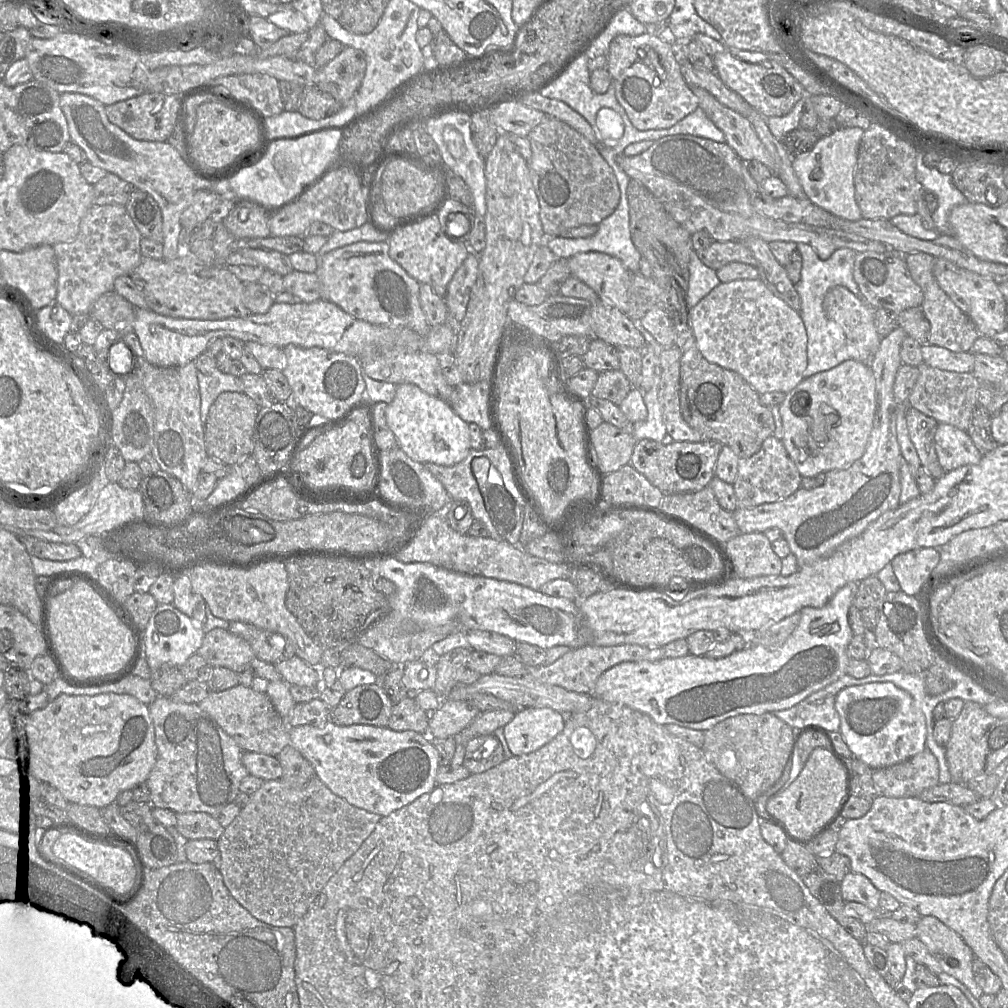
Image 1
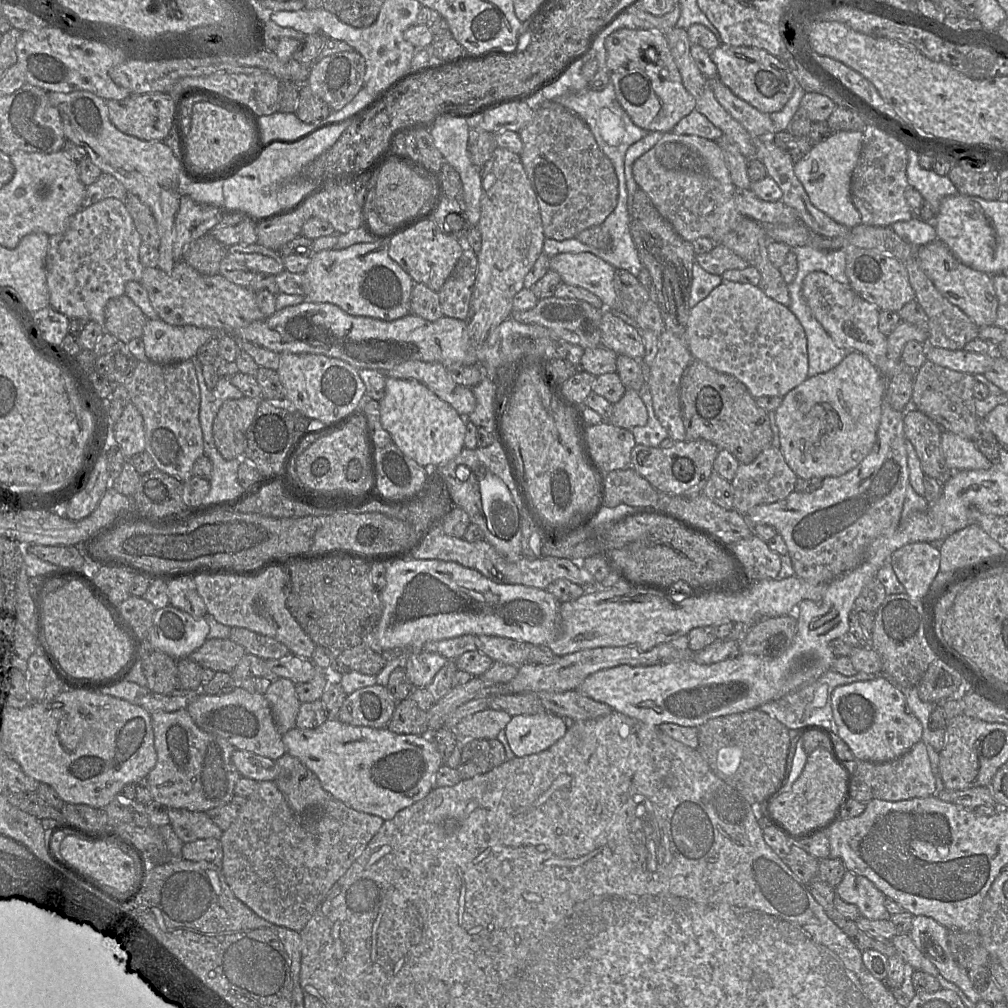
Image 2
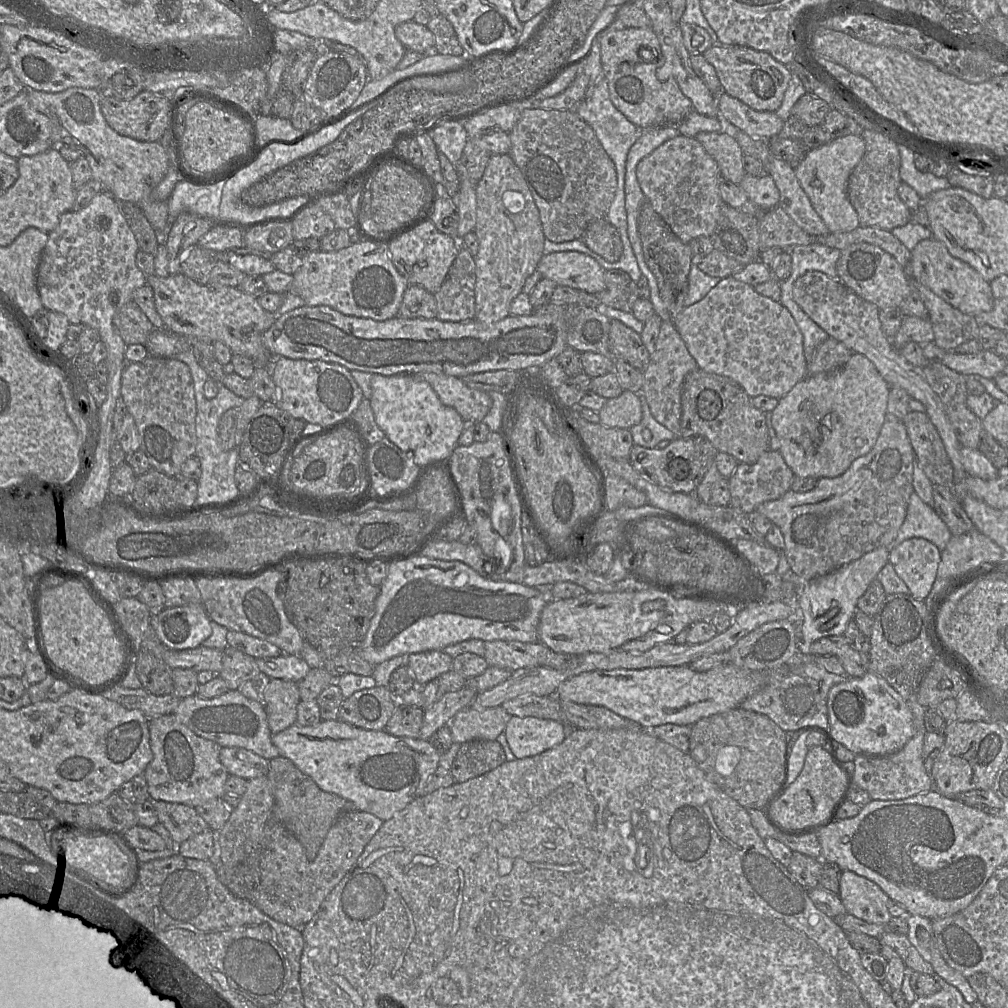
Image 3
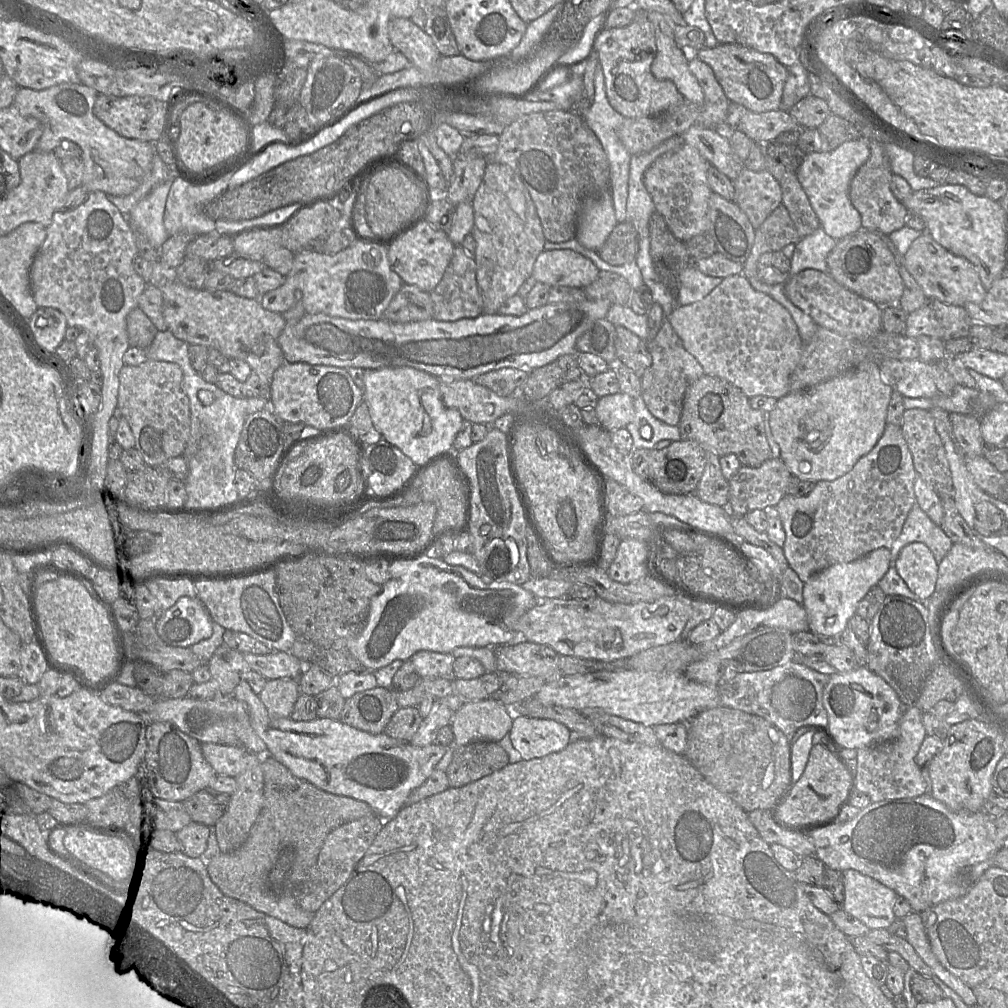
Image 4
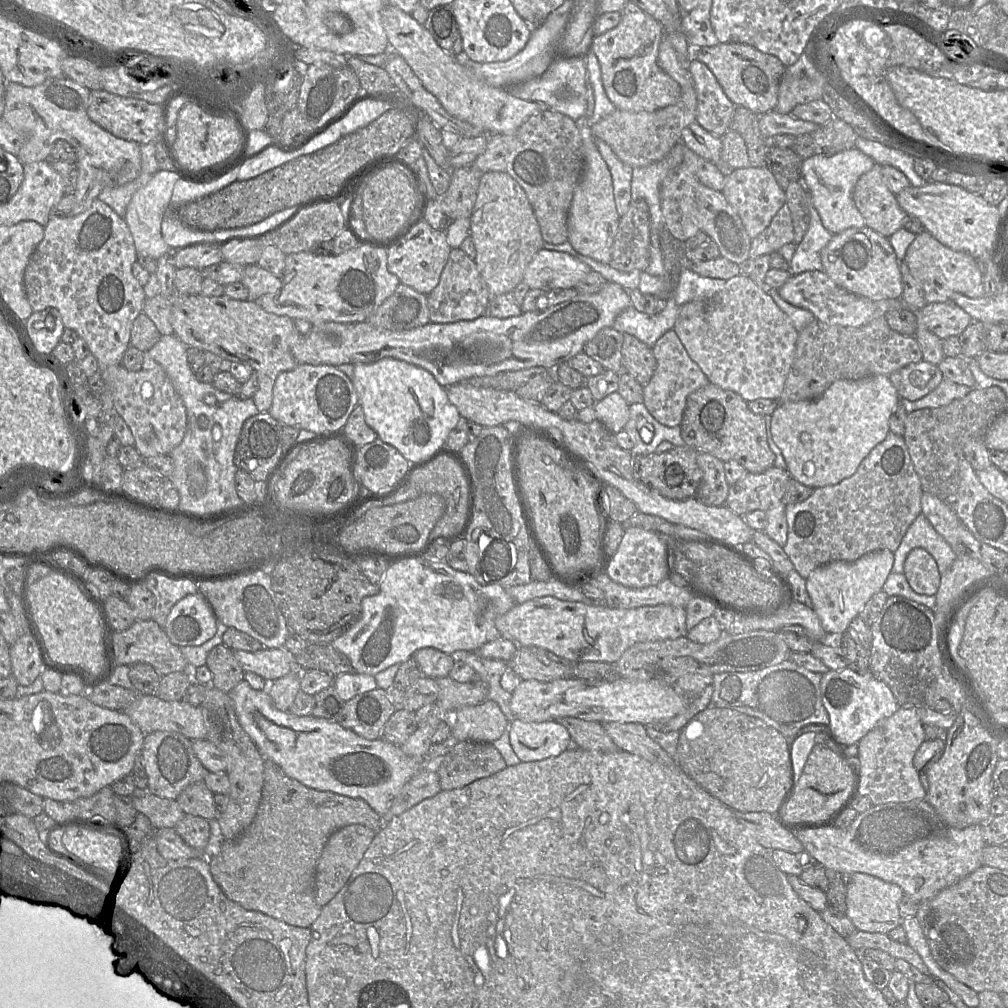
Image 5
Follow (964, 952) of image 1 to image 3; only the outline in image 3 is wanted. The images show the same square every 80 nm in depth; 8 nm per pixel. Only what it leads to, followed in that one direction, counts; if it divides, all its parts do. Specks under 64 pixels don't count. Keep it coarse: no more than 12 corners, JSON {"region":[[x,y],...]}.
{"region":[[910,915],[910,943],[968,1003],[978,1001],[968,979],[942,957],[932,920]]}

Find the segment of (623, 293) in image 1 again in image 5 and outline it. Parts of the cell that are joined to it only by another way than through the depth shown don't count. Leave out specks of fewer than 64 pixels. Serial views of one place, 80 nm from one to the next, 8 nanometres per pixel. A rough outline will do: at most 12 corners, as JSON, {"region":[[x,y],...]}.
{"region":[[542,248],[522,282],[575,288],[591,271],[568,253]]}

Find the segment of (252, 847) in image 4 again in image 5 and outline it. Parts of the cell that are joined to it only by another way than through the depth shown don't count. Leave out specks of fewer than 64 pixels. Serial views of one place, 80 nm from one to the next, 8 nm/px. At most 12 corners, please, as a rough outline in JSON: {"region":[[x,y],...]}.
{"region":[[265,760],[248,828],[208,859],[225,895],[310,927],[329,837],[384,822]]}

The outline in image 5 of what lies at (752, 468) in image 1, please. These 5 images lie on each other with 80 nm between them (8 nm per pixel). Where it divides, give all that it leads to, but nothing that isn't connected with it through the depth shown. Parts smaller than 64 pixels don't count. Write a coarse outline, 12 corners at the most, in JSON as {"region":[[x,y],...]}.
{"region":[[787,470],[746,473],[725,506],[739,516],[782,503]]}

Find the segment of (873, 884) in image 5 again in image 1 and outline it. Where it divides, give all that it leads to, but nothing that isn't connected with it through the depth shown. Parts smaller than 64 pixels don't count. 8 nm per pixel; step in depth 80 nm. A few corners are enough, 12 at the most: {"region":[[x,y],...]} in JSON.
{"region":[[864,875],[840,883],[845,902],[878,911],[880,891]]}

